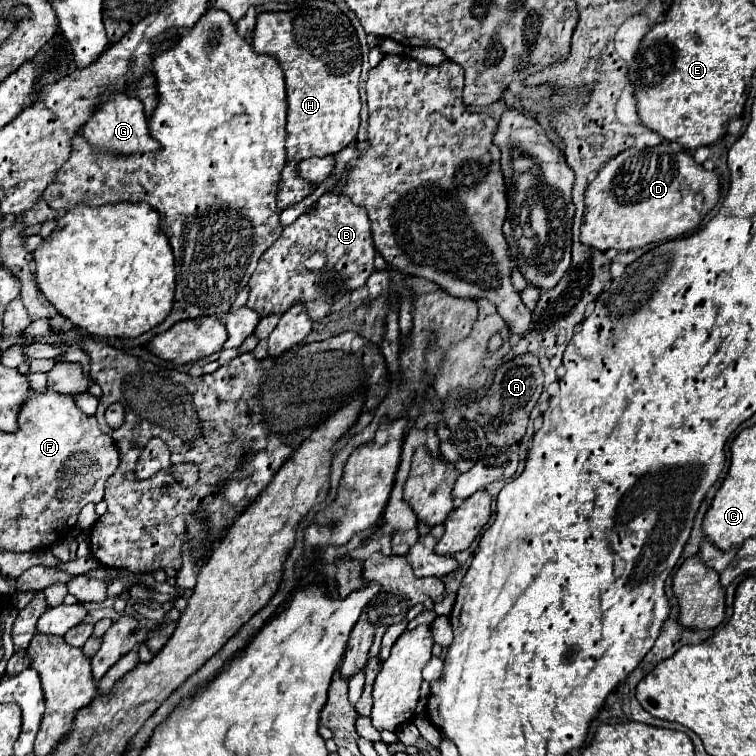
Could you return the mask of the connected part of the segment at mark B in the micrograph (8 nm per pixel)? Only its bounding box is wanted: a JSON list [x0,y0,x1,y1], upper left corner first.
[246,170,376,322]

